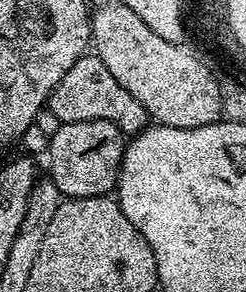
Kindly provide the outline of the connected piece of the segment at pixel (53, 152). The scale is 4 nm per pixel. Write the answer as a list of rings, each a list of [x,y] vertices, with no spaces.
[[[77,121],[59,123],[47,143],[47,167],[51,170],[49,179],[55,183],[59,194],[69,199],[84,199],[98,195],[110,196],[119,181],[119,166],[123,160],[125,136],[109,121]]]

